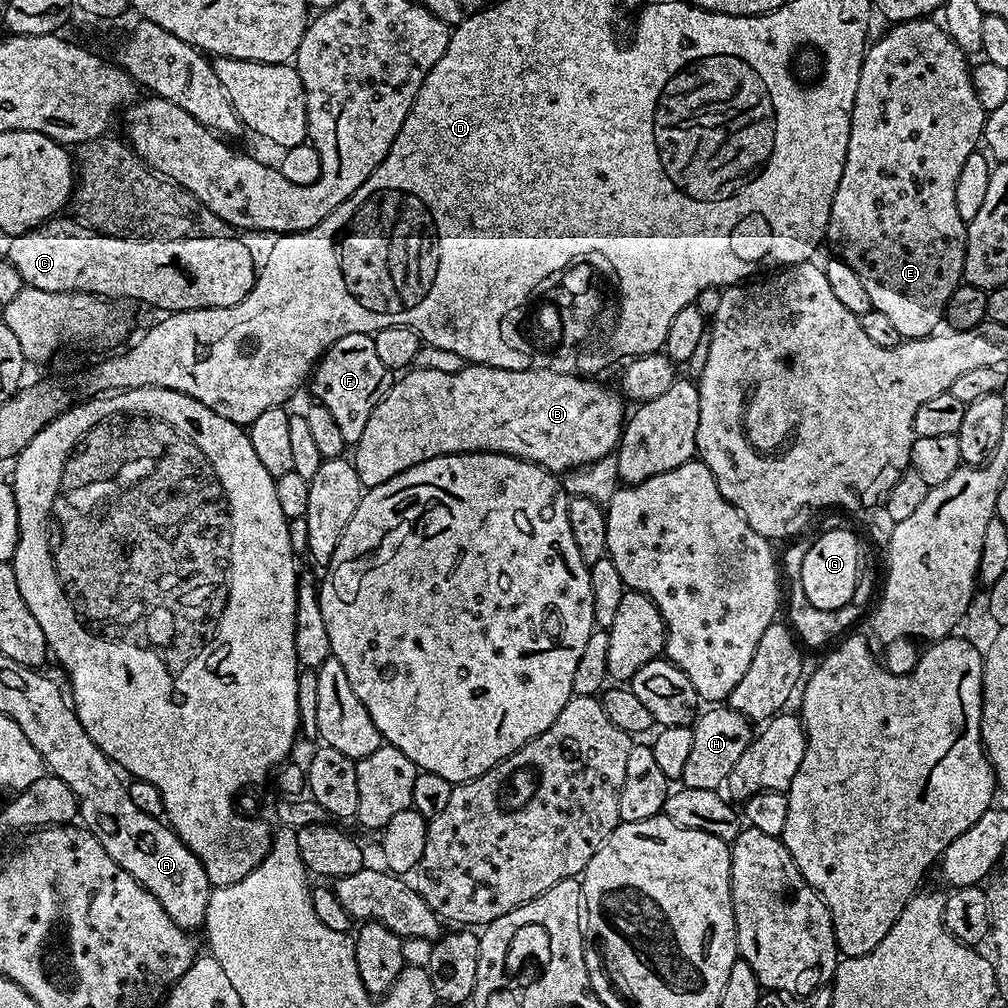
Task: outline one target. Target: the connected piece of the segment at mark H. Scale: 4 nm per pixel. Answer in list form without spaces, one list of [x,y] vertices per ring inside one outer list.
[[[727,706],[709,708],[712,708],[709,712],[701,711],[691,725],[694,746],[690,749],[690,762],[686,762],[686,770],[680,775],[683,787],[694,790],[719,789],[727,781],[730,770],[734,770],[734,762],[746,754],[746,746],[754,739],[753,721]]]

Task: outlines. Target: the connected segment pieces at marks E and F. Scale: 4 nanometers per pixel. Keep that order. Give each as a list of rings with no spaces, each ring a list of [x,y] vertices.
[[[921,18],[906,20],[902,24],[892,24],[889,32],[881,40],[873,39],[867,45],[862,62],[862,70],[858,78],[858,94],[854,98],[850,138],[846,150],[846,162],[842,170],[842,178],[838,182],[838,190],[834,194],[834,202],[830,206],[830,222],[828,223],[827,243],[837,257],[862,278],[862,286],[866,286],[866,294],[870,294],[872,307],[877,308],[898,330],[904,340],[921,340],[923,336],[931,336],[946,316],[948,299],[961,287],[964,274],[964,247],[966,246],[966,222],[958,214],[958,206],[954,206],[954,186],[958,182],[958,174],[962,174],[962,165],[971,152],[977,151],[984,134],[985,110],[982,102],[978,102],[978,94],[972,85],[970,64],[966,61],[966,53],[948,37],[935,19]]]
[[[366,332],[346,334],[346,338],[338,338],[338,342],[334,342],[334,346],[330,346],[324,351],[310,377],[312,392],[316,395],[313,396],[315,403],[326,406],[326,410],[330,410],[335,424],[340,428],[345,445],[348,446],[355,446],[358,438],[362,438],[362,430],[366,430],[366,421],[370,419],[374,406],[378,406],[378,402],[382,402],[382,398],[390,391],[393,383],[393,369],[388,368],[378,359],[378,350],[374,347],[372,336]]]

